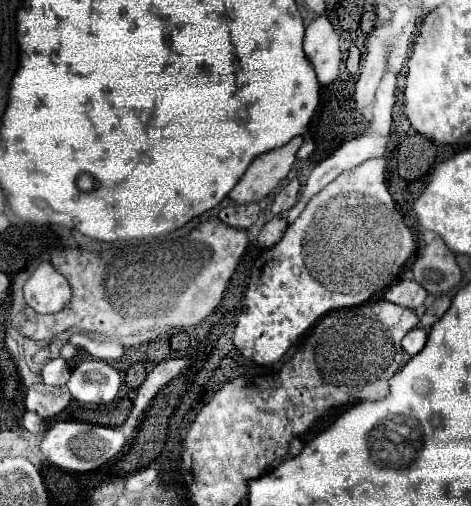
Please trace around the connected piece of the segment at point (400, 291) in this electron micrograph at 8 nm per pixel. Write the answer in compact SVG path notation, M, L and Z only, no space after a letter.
M399 281L395 285L389 287L389 291L385 293L385 299L389 303L395 303L395 305L401 305L401 307L409 307L409 309L417 309L419 305L425 303L427 299L427 291L417 283L417 281Z

